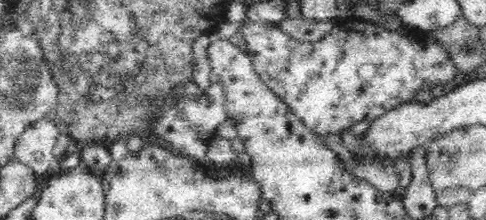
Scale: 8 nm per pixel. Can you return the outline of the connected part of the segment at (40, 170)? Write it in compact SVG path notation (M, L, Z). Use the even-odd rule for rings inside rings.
M40 119L28 127L18 142L18 159L36 175L42 175L49 166L55 166L52 155L58 144L60 130L52 120Z

